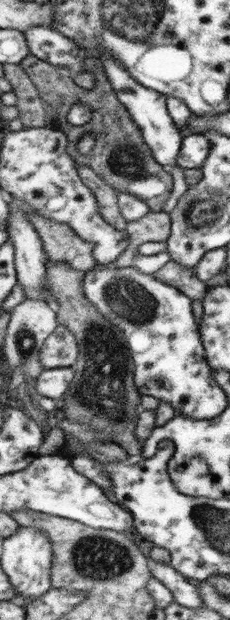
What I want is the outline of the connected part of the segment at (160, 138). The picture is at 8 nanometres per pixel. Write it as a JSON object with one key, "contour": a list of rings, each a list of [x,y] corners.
{"contour":[[[102,56],[99,59],[102,61],[104,73],[106,73],[106,78],[112,85],[116,98],[126,107],[132,117],[132,121],[140,129],[142,139],[150,147],[156,162],[162,166],[176,167],[176,159],[182,146],[182,140],[186,138],[186,135],[178,130],[168,114],[167,96],[142,86],[132,75],[124,70],[124,66],[118,60],[114,60],[110,56]]]}

